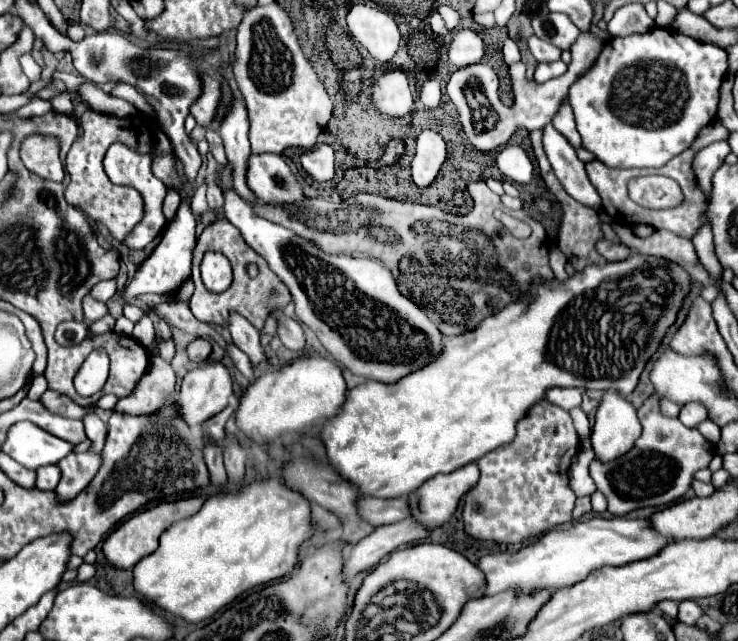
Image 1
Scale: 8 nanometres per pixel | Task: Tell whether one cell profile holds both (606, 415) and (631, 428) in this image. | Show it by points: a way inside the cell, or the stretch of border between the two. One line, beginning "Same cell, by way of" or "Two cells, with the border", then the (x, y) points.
Same cell, by way of (616, 423)

